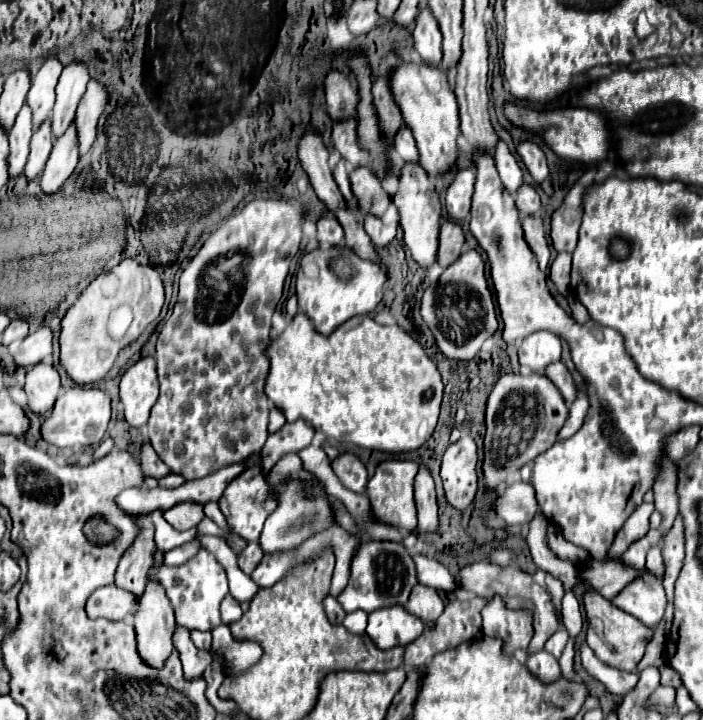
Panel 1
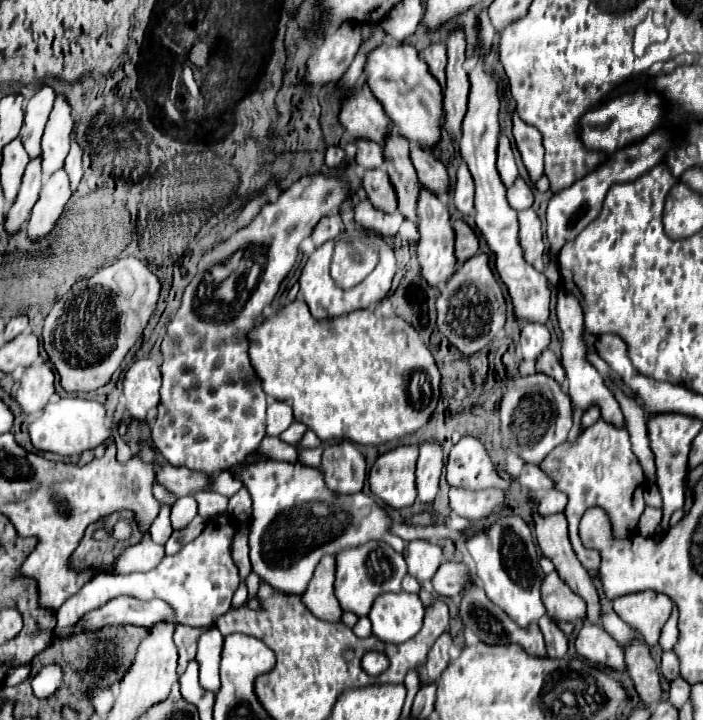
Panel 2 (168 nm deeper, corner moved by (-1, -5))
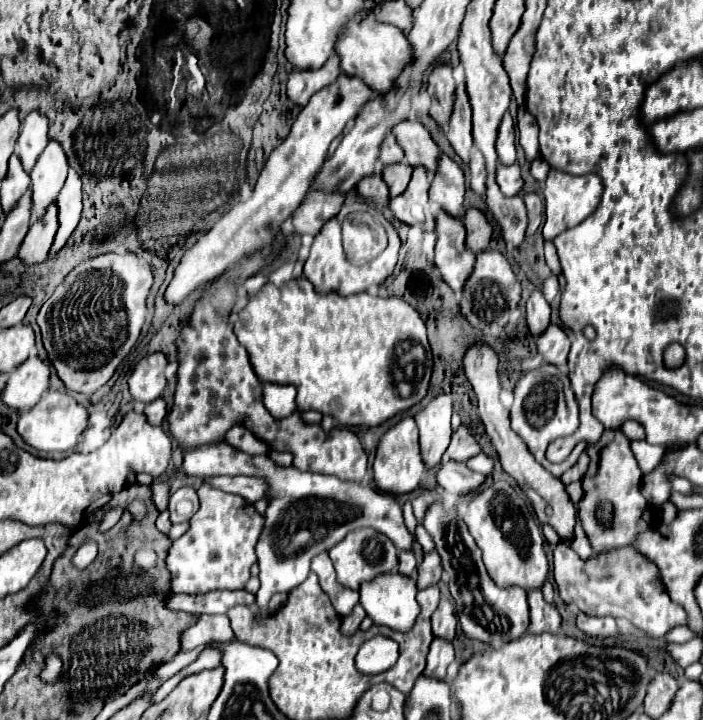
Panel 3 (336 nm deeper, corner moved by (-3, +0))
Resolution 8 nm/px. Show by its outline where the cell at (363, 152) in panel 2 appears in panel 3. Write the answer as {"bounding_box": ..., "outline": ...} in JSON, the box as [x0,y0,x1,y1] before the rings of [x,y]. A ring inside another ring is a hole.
{"bounding_box":[379,134,403,166],"outline":[[[389,134],[383,142],[383,148],[381,148],[381,156],[379,160],[387,166],[387,164],[395,164],[395,162],[401,162],[403,160],[403,148],[399,146],[395,134]]]}

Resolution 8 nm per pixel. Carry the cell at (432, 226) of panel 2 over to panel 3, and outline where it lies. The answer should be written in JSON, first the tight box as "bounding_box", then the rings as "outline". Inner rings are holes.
{"bounding_box":[435,212,475,292],"outline":[[[439,212],[437,234],[435,266],[453,292],[463,292],[463,284],[475,266],[475,254],[467,252],[465,246],[465,226],[461,220],[453,220],[447,212]]]}

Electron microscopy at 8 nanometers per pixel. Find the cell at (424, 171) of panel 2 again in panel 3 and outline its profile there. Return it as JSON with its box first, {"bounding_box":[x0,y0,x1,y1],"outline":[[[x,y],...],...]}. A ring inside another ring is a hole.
{"bounding_box":[429,154,465,218],"outline":[[[441,154],[439,168],[431,176],[429,202],[433,210],[445,210],[453,218],[461,218],[465,204],[465,178],[461,168],[445,154]]]}

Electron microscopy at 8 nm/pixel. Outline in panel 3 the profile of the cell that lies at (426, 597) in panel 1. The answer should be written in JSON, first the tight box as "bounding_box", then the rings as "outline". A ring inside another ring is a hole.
{"bounding_box":[399,550,417,576],"outline":[[[413,550],[411,552],[399,552],[399,572],[401,574],[411,576],[413,570],[415,570],[415,566],[417,566],[417,558],[415,558]]]}

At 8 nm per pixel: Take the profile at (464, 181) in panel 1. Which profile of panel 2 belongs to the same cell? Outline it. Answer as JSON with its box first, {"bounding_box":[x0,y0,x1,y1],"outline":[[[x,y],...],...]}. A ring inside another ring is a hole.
{"bounding_box":[455,163,473,215],"outline":[[[465,163],[459,165],[457,169],[457,181],[455,181],[455,207],[463,215],[473,213],[473,179]]]}

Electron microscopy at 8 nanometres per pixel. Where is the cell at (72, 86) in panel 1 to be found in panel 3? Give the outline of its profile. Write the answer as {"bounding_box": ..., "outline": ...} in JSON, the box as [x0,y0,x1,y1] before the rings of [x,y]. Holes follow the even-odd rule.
{"bounding_box":[31,140,67,224],"outline":[[[51,140],[47,148],[37,158],[33,170],[31,170],[31,224],[41,220],[45,214],[45,208],[49,208],[57,194],[63,188],[63,182],[67,178],[67,156],[63,148]]]}

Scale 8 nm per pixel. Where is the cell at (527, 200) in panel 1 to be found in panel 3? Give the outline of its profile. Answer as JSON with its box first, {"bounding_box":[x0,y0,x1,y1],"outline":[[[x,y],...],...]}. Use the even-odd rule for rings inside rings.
{"bounding_box":[495,164,523,196],"outline":[[[497,164],[495,182],[499,184],[499,188],[501,188],[501,192],[505,196],[517,196],[519,190],[521,190],[521,186],[523,186],[521,172],[519,172],[519,164],[511,164],[511,166]]]}

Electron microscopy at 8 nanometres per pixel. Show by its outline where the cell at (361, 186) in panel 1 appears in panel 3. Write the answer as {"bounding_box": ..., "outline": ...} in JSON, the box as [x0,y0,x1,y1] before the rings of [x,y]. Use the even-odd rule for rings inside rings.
{"bounding_box":[383,162,413,198],"outline":[[[405,162],[391,164],[389,168],[383,170],[383,178],[385,178],[385,182],[389,186],[389,194],[393,198],[405,192],[405,188],[407,188],[407,184],[411,180],[411,172],[413,172],[413,168],[409,164],[405,164]]]}

